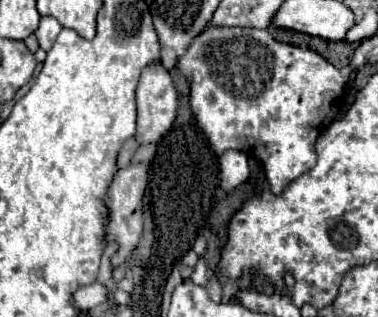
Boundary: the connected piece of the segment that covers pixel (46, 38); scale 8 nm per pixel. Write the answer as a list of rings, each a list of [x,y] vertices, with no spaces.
[[[41,17],[39,29],[35,31],[35,37],[39,39],[39,47],[43,51],[49,51],[53,47],[53,43],[55,43],[59,31],[61,31],[61,25],[59,25],[57,19],[53,19],[53,17]]]

